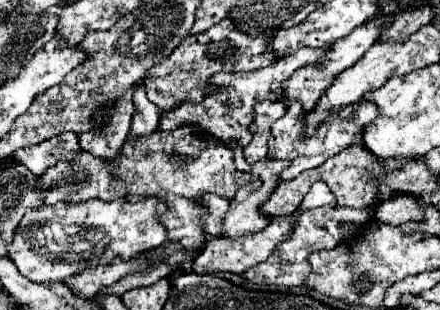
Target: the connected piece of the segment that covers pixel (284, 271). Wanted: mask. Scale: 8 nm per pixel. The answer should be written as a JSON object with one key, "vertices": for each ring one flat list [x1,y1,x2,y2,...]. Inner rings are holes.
{"vertices":[[318,207,318,209,308,209,304,211,294,225,294,233,288,241,278,245,272,255,262,261,260,265,254,265,244,273,244,277,252,283,266,283,266,285,280,285,280,287,292,287,292,285,302,285,308,279,310,265,308,265,308,255,320,249,334,249,342,241,342,233,338,229,338,223,364,223,374,217,374,207,372,209,352,209,352,207]]}

